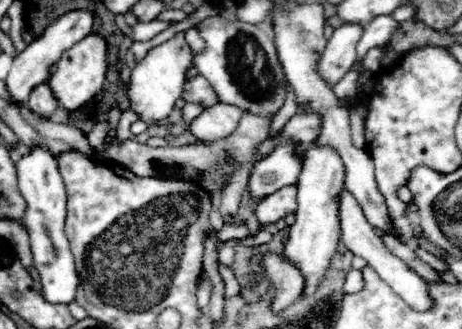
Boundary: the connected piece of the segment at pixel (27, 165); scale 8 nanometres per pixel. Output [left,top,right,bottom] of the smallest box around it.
[17,145,79,303]

